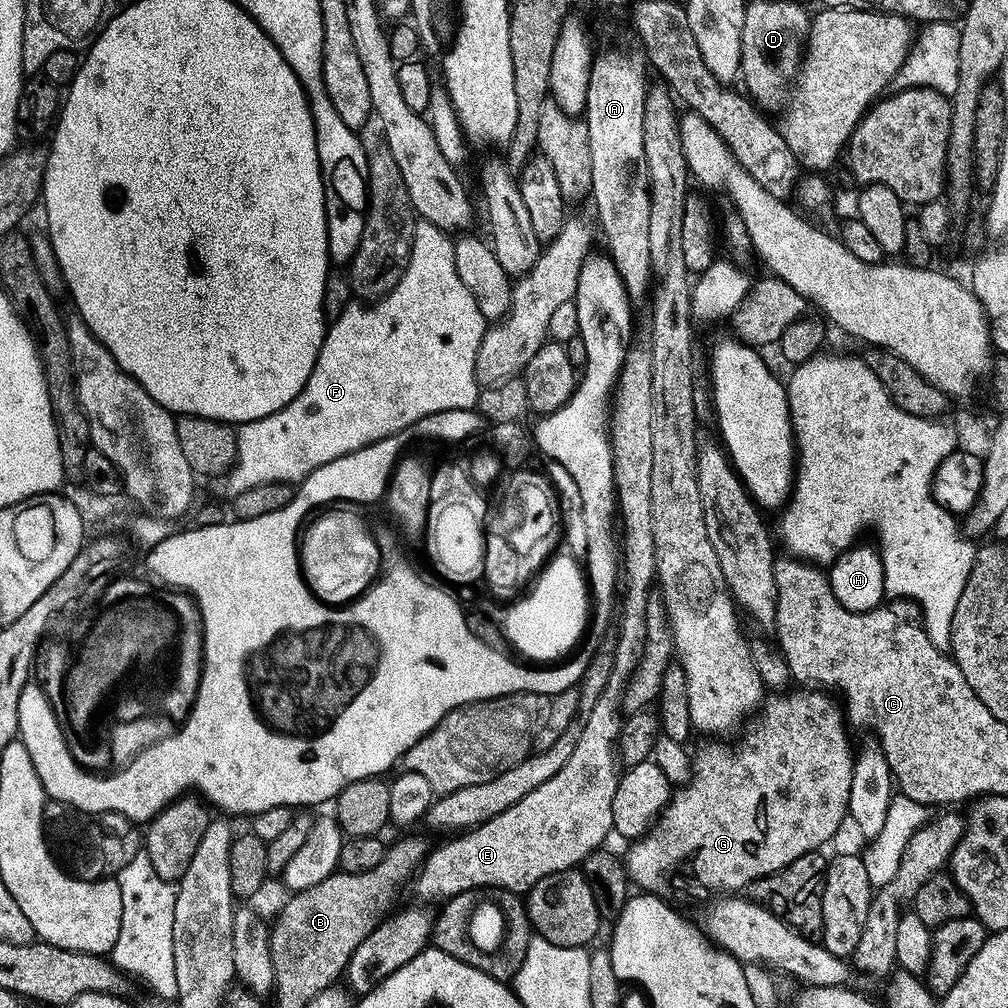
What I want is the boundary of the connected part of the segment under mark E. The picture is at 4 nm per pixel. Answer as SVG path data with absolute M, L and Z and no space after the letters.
M629 347L624 354L624 364L620 367L620 376L610 396L610 419L606 431L612 446L612 478L618 520L624 523L624 552L622 548L622 592L624 588L624 610L620 614L620 637L616 640L616 648L612 652L612 673L610 682L606 682L606 690L598 702L594 702L594 710L584 721L582 738L578 738L578 747L566 766L554 774L538 790L530 790L526 798L514 802L510 810L502 810L494 818L484 824L478 824L459 833L457 840L448 840L438 848L433 847L424 857L414 876L416 892L424 900L432 900L435 896L451 898L469 890L503 890L517 894L527 893L529 888L542 878L553 876L556 872L566 872L580 866L591 852L597 851L600 844L613 831L612 807L614 806L614 790L618 779L618 757L616 741L620 739L622 709L620 697L624 694L624 685L628 683L640 655L644 649L646 634L646 602L654 588L656 579L656 559L654 558L654 522L650 506L650 482L654 474L654 446L650 446L650 418L652 417L652 363L647 347Z

